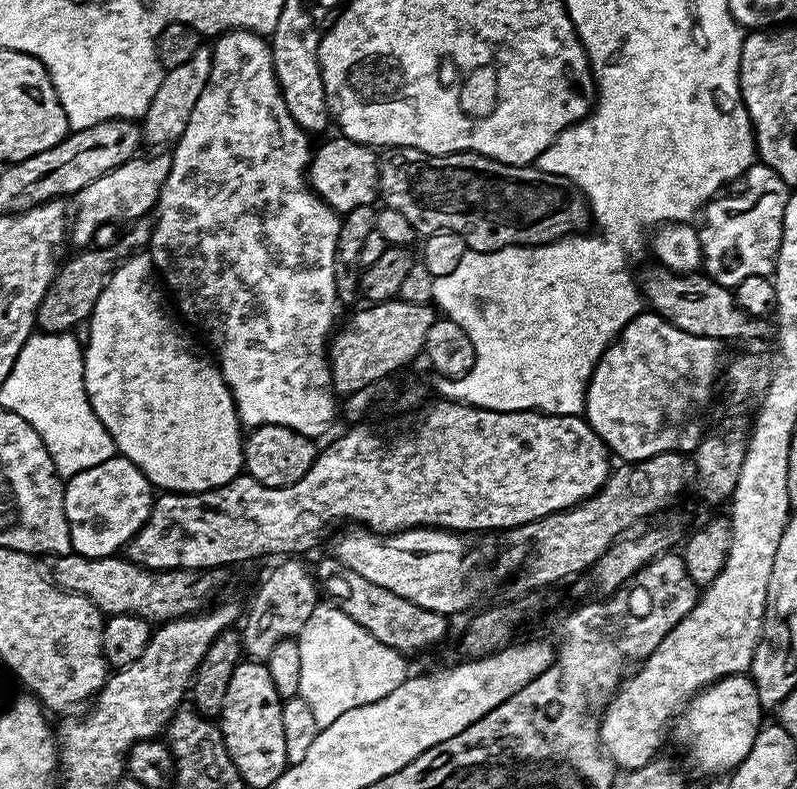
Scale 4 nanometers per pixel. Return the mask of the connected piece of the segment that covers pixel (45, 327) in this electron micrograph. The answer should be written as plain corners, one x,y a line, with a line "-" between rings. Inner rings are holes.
148,218
131,221
124,240
112,244
109,248
96,249
89,246
77,251
68,261
61,263
56,270
56,277
46,290
42,302
36,311
36,328
41,332
72,332
83,325
91,317
94,306
98,302
98,294
102,294
104,283
110,279
112,272
122,260
127,260
133,252
149,247
152,239
153,221

